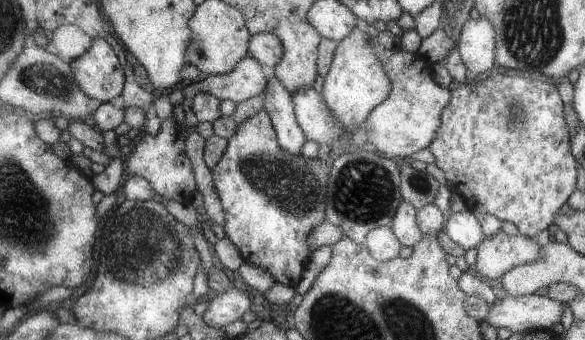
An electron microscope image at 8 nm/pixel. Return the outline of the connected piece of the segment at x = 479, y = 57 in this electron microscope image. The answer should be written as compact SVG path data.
M477 18L468 20L461 26L456 47L465 69L478 75L493 64L497 49L497 34L493 34L494 24L489 20Z

